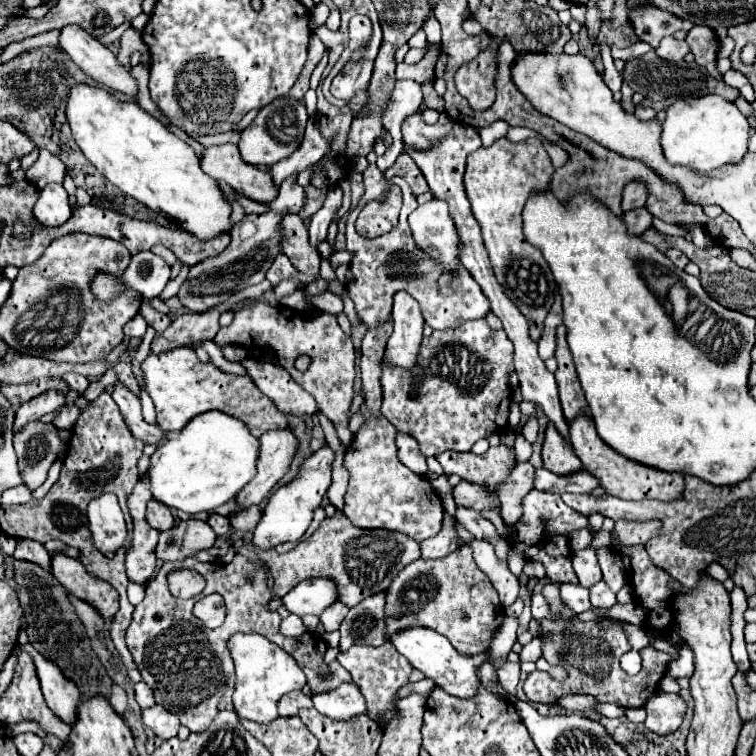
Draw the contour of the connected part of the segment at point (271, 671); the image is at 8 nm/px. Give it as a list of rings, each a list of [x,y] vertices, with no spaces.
[[[235,633],[227,641],[227,649],[231,653],[231,659],[235,663],[235,693],[233,693],[233,705],[241,719],[257,721],[257,723],[269,723],[277,713],[277,701],[285,693],[293,689],[303,689],[305,685],[305,673],[297,665],[297,661],[283,651],[273,641],[263,639],[257,633]]]

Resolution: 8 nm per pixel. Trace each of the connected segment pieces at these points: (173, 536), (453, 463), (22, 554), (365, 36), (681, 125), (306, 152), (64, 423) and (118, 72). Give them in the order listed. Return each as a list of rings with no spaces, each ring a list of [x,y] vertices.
[[[189,519],[181,521],[169,531],[159,535],[157,543],[157,557],[167,561],[179,561],[185,557],[193,557],[201,549],[209,549],[215,543],[217,535],[207,521]]]
[[[501,443],[499,447],[489,447],[483,455],[447,451],[437,455],[437,461],[441,461],[445,475],[459,475],[463,481],[487,485],[485,489],[491,497],[491,491],[503,481],[503,467],[513,467],[515,455]]]
[[[15,539],[15,541],[17,541],[17,555],[15,557],[25,559],[25,561],[35,561],[37,565],[45,565],[47,569],[51,567],[51,555],[43,543],[37,543],[31,539]]]
[[[355,15],[355,17],[349,21],[349,35],[351,35],[351,41],[349,41],[347,49],[343,51],[341,59],[335,63],[335,67],[333,67],[331,73],[327,75],[325,83],[323,83],[323,95],[325,95],[325,99],[327,99],[329,103],[333,103],[333,105],[337,105],[337,107],[343,107],[343,105],[345,105],[345,101],[335,99],[335,97],[329,93],[331,81],[333,81],[333,77],[347,65],[347,59],[349,59],[359,47],[363,47],[363,45],[369,41],[371,33],[373,33],[373,27],[371,27],[371,19],[369,19],[367,15]]]
[[[703,95],[676,99],[667,109],[667,119],[661,133],[661,147],[665,159],[671,165],[683,165],[707,175],[727,163],[741,161],[747,153],[747,139],[749,123],[745,115],[735,107],[735,103],[719,95]]]
[[[311,117],[307,121],[303,145],[291,157],[287,157],[287,161],[279,161],[279,165],[271,167],[273,183],[279,187],[281,181],[287,179],[289,175],[299,175],[307,167],[317,165],[325,153],[327,153],[327,141],[319,133],[319,123],[315,121],[315,117]]]
[[[71,407],[71,409],[63,409],[57,417],[55,417],[55,427],[57,429],[61,429],[61,431],[71,431],[73,427],[75,427],[75,423],[77,423],[77,419],[79,419],[79,407]]]
[[[65,25],[59,35],[59,47],[95,81],[103,83],[109,89],[127,93],[129,97],[137,95],[137,83],[129,71],[115,59],[115,53],[101,45],[95,37],[85,33],[79,25]]]

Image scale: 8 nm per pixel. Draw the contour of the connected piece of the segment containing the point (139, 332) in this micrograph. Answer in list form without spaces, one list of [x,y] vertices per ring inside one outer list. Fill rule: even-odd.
[[[137,315],[131,323],[125,325],[125,335],[127,337],[143,337],[145,335],[145,329],[147,329],[147,321],[143,319],[143,315]]]

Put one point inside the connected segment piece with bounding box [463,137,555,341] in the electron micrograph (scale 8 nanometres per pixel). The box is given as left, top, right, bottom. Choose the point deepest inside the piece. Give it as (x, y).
(498, 179)

